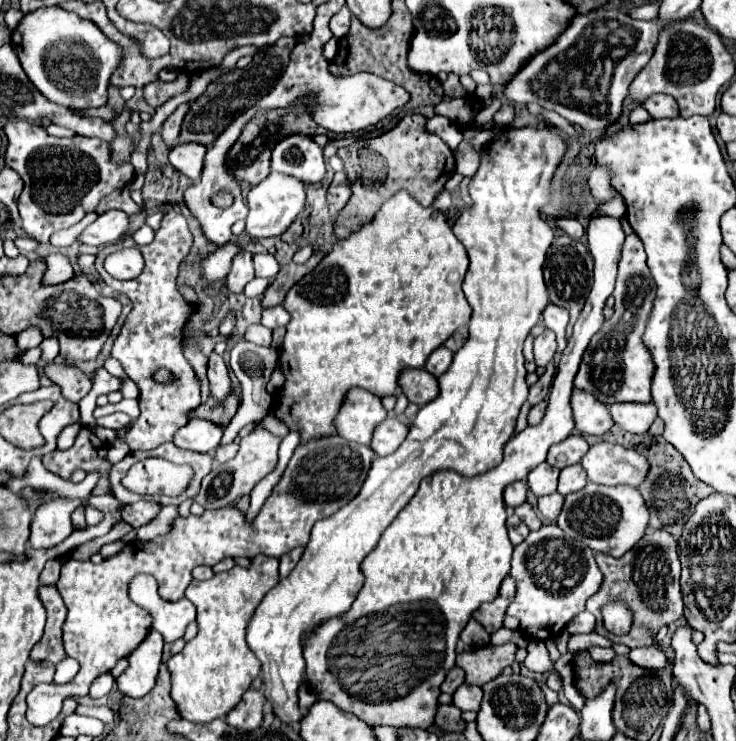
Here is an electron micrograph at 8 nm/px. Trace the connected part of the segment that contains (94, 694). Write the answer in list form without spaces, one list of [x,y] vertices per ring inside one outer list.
[[[103,674],[103,676],[99,676],[93,684],[91,684],[91,690],[89,690],[89,696],[93,698],[93,700],[97,700],[97,698],[101,698],[103,694],[107,694],[109,690],[111,690],[111,686],[115,684],[115,680],[113,680],[113,676],[111,674]]]

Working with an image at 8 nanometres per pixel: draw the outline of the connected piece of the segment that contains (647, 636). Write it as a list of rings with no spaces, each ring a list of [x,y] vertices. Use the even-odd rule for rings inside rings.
[[[649,528],[645,536],[621,558],[597,552],[597,564],[603,572],[603,584],[595,596],[586,603],[586,610],[596,617],[594,633],[605,636],[614,644],[625,644],[629,648],[651,646],[661,626],[673,624],[683,616],[683,596],[679,590],[679,556],[677,542],[665,528]],[[611,600],[625,600],[635,612],[631,632],[627,636],[616,636],[606,630],[601,616],[601,606]]]

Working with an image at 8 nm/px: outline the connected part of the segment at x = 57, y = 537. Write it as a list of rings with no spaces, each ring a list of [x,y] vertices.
[[[51,498],[39,504],[31,522],[29,544],[33,548],[51,548],[73,532],[71,512],[83,506],[79,498]]]

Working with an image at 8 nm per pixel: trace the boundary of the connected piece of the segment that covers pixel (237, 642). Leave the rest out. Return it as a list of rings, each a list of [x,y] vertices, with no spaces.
[[[255,556],[249,568],[235,566],[229,572],[215,574],[211,580],[193,580],[185,594],[197,606],[199,632],[189,640],[183,652],[167,660],[171,672],[171,698],[177,704],[181,718],[197,724],[225,718],[231,708],[241,700],[243,692],[257,678],[261,664],[251,652],[245,634],[247,626],[265,598],[265,594],[279,582],[279,560]]]

